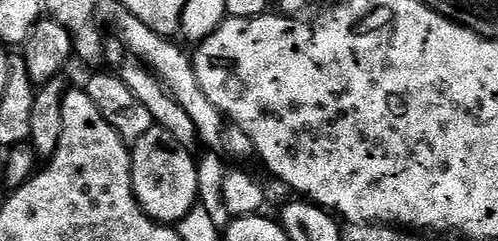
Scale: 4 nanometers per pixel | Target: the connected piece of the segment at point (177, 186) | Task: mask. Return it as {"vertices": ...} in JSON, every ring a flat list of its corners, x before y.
{"vertices":[[158,125,151,127,149,133,145,133,145,137,141,137,133,144,131,151,133,189,137,201,150,219,156,219,158,223,177,225,199,203,197,159,196,156,193,157,191,154,190,150,183,148,168,131]]}

